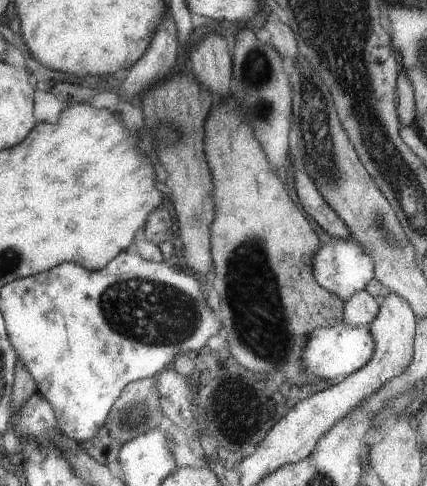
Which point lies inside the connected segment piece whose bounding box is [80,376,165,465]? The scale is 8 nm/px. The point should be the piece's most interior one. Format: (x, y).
(138, 409)

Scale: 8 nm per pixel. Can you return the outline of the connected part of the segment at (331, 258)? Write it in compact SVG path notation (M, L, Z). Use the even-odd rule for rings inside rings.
M350 234L349 237L331 237L322 243L313 254L313 275L318 284L325 287L332 294L338 295L346 302L354 293L364 291L366 284L374 278L374 259L358 239Z

